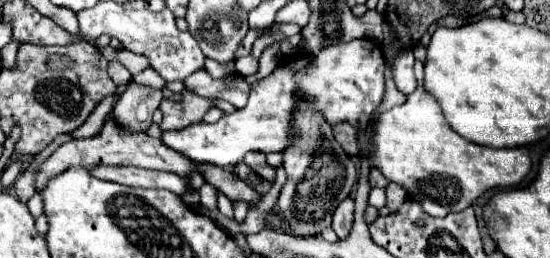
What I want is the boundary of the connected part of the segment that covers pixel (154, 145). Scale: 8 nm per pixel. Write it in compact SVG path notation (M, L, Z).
M113 117L103 125L101 133L91 137L91 139L79 139L79 141L67 141L63 143L45 163L41 163L41 167L37 169L37 175L35 175L35 191L41 193L43 187L47 187L49 179L53 179L55 175L59 175L61 171L67 171L71 167L83 167L87 171L91 171L93 167L97 165L121 165L121 167L127 167L127 165L133 165L133 167L141 167L141 169L159 169L159 171L173 171L177 173L179 177L187 179L189 173L193 173L193 165L187 157L179 155L177 151L171 151L167 145L163 145L161 141L157 139L151 139L149 135L145 133L139 133L139 135L133 135L133 133L127 133L123 131L121 127L115 125Z

